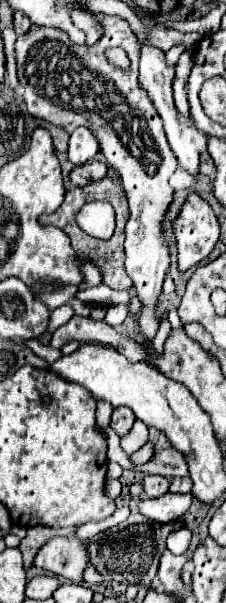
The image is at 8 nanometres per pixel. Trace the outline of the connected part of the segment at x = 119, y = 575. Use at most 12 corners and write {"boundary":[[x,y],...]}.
{"boundary":[[131,513],[89,543],[109,581],[151,587],[165,539],[183,527]]}

